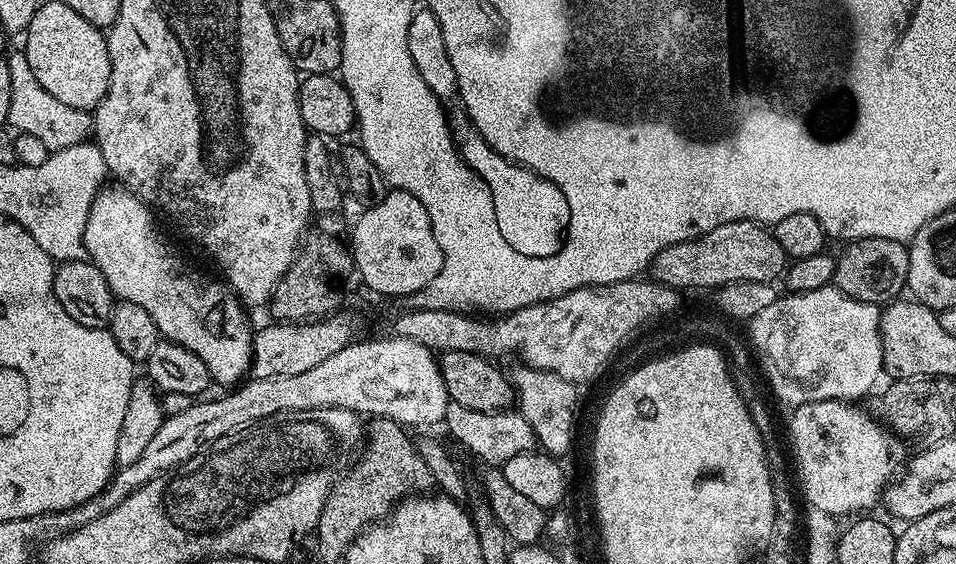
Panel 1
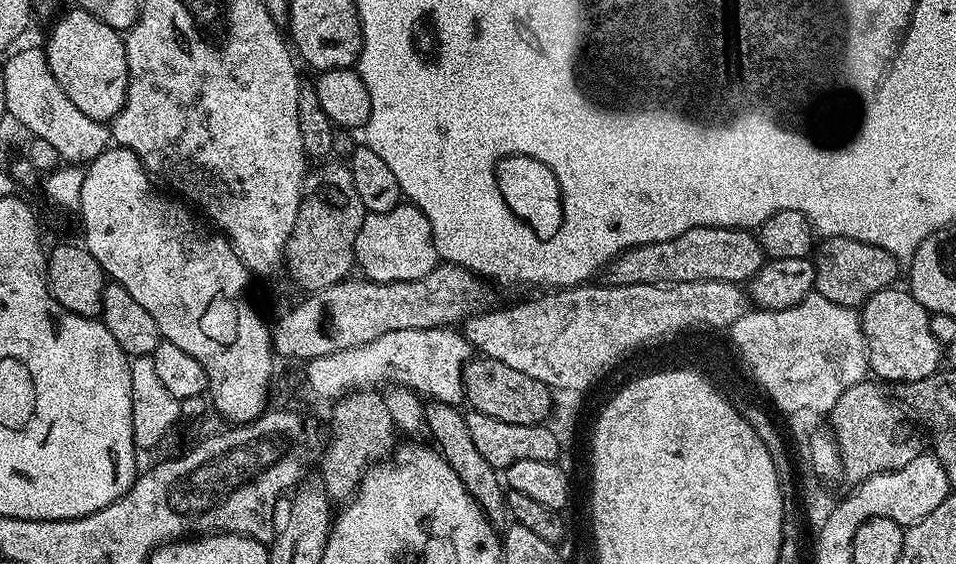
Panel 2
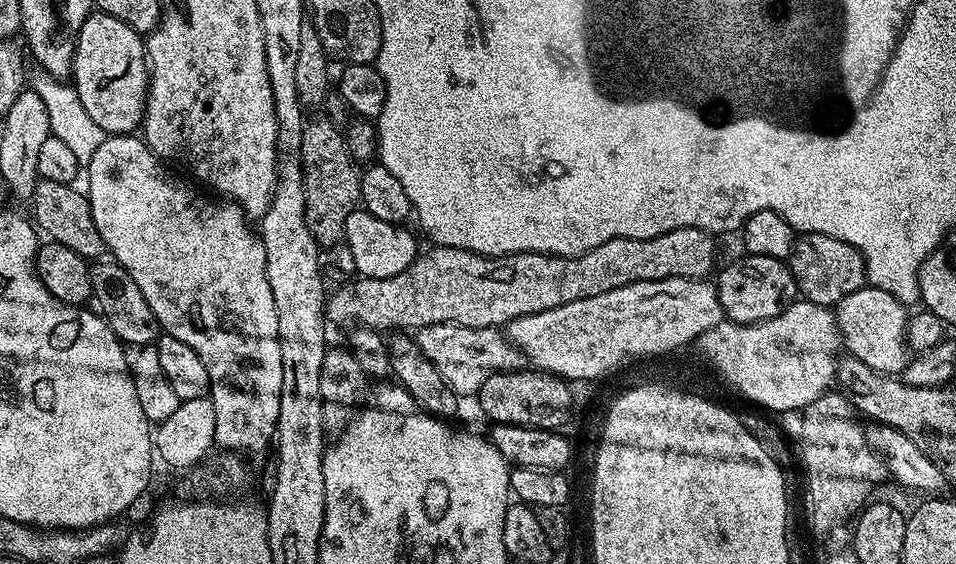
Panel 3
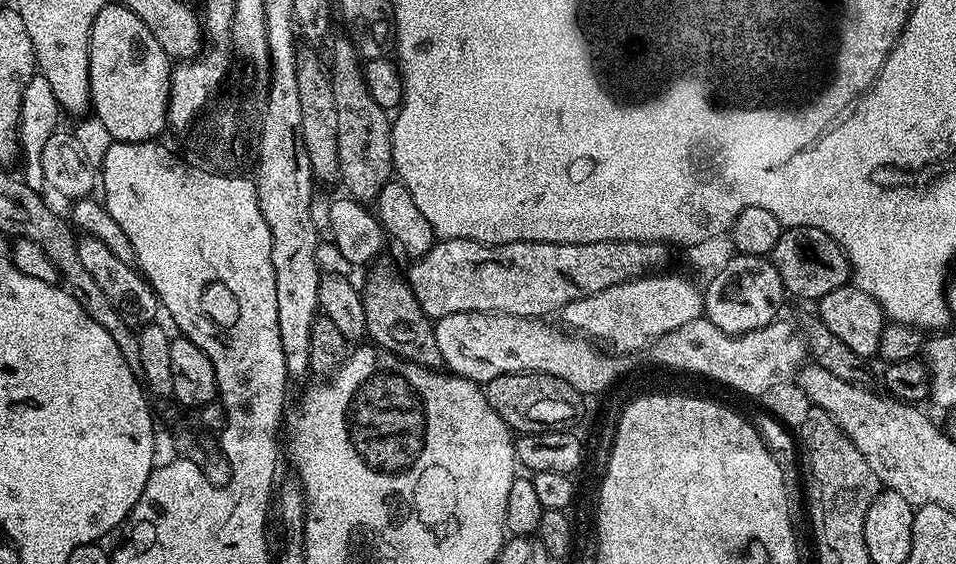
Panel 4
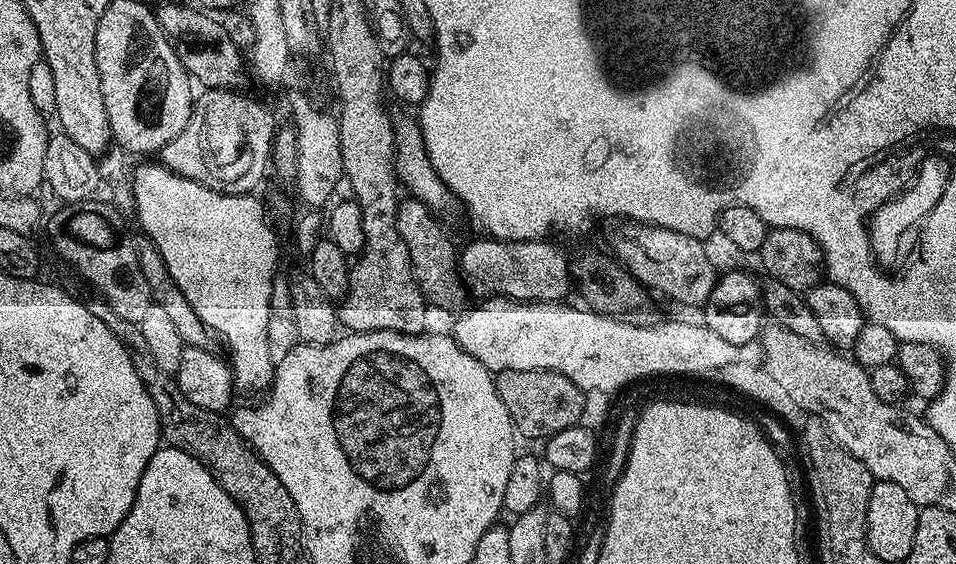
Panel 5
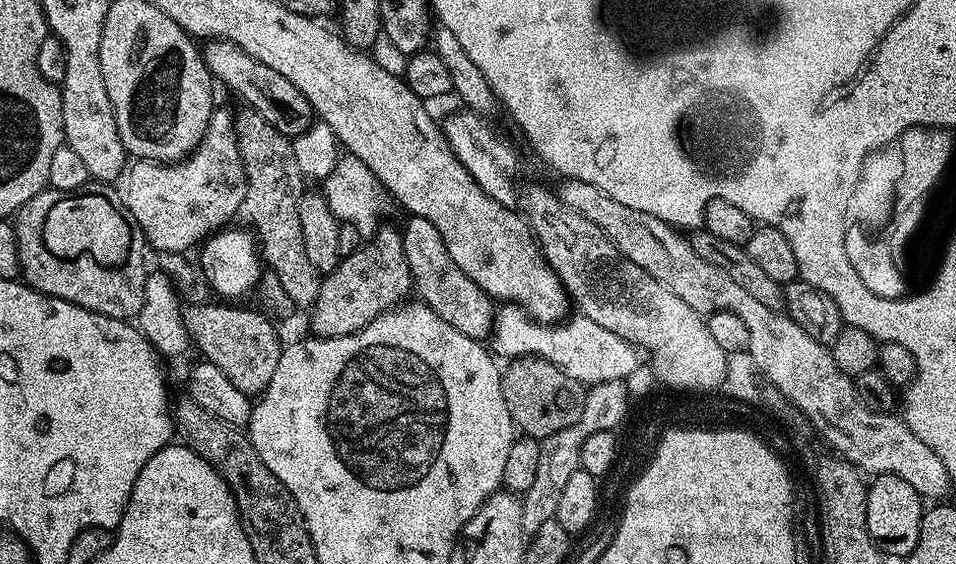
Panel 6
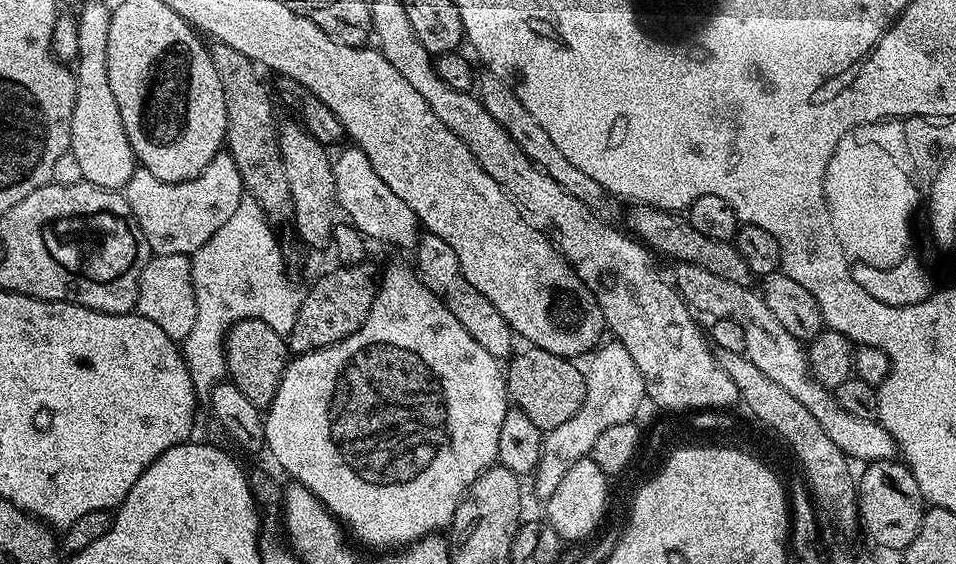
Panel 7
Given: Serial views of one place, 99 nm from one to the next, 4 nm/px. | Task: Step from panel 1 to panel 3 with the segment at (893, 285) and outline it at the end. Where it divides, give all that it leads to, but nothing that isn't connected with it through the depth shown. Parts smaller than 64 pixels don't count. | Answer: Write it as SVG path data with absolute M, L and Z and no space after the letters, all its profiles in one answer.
M805 232L797 235L796 245L786 263L792 272L797 293L823 308L840 304L846 294L854 294L854 290L865 287L868 279L863 254L838 238L830 238L830 234Z

